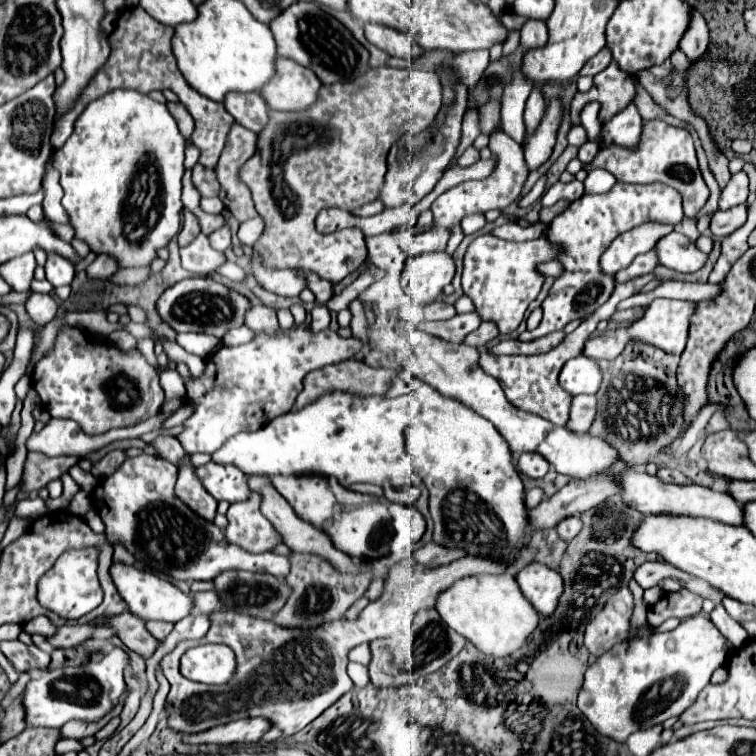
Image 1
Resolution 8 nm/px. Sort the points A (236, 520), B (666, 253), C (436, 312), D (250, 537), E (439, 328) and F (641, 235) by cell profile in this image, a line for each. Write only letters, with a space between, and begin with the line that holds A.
A D
B
C
E
F

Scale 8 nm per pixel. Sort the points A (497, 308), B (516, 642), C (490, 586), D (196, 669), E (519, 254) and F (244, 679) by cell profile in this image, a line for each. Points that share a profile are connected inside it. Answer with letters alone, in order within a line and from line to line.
A E
B C
D
F

